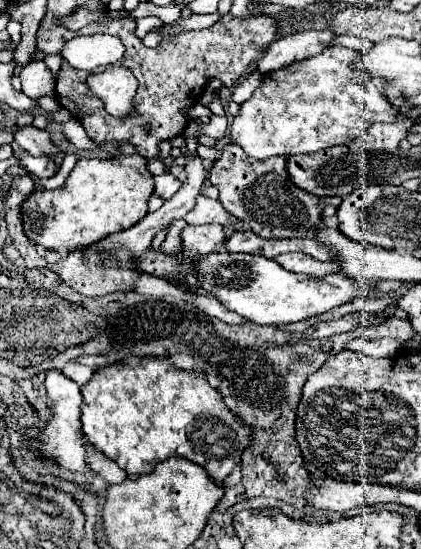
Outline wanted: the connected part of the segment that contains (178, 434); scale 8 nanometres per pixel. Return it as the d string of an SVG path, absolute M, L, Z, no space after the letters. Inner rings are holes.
M144 357L138 367L126 363L106 365L94 371L92 379L82 385L82 431L88 441L100 449L106 457L116 461L128 475L146 475L154 467L172 455L190 459L202 465L214 481L222 481L230 475L240 455L250 445L252 431L234 419L222 395L212 389L202 371L184 371L174 367L166 357Z

